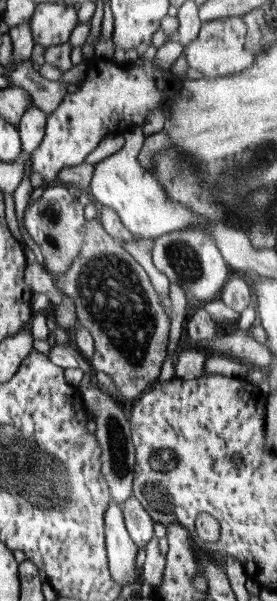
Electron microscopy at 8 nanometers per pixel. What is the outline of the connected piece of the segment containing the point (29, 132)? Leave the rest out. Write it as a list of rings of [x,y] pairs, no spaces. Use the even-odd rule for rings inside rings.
[[[31,104],[31,106],[26,109],[25,115],[22,116],[17,126],[22,151],[32,154],[32,151],[38,148],[38,145],[42,143],[47,119],[48,117],[42,110],[34,104]]]

